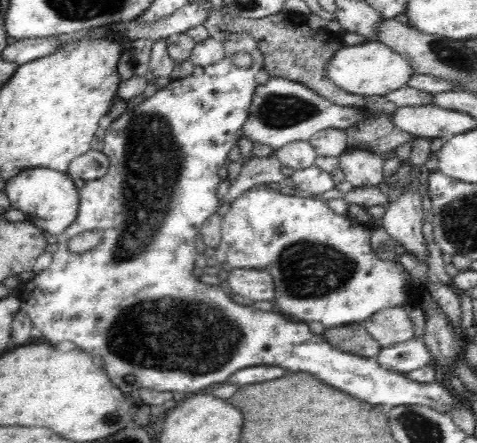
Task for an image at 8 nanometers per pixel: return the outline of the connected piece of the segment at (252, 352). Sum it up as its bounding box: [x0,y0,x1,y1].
[19,33,461,415]

